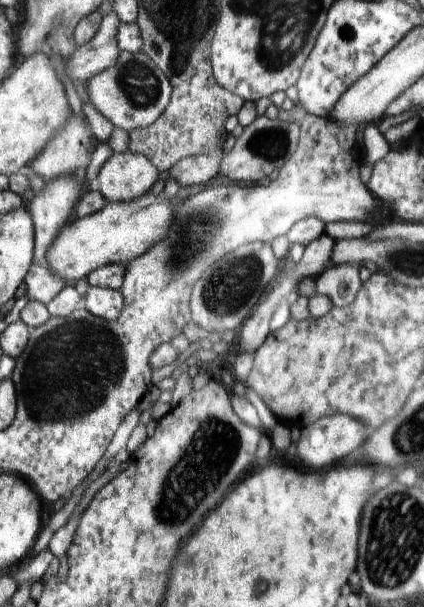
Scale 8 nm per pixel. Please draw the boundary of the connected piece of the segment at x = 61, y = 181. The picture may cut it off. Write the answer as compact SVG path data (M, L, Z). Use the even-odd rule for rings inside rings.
M62 174L62 178L54 178L52 182L45 182L46 188L44 192L32 196L29 201L25 201L25 204L30 206L30 214L33 216L33 224L37 230L36 258L44 260L46 254L49 252L50 246L57 240L58 234L61 233L61 229L64 229L72 210L74 210L74 204L80 196L80 182L76 180L73 174Z

